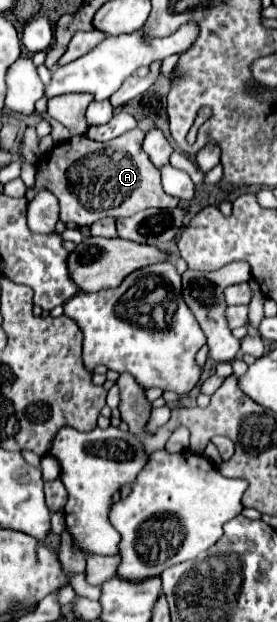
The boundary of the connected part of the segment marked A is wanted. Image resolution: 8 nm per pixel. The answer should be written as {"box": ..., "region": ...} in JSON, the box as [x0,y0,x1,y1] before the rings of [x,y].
{"box":[26,128,178,226],"region":[[[134,128],[110,142],[96,142],[88,136],[74,136],[68,144],[58,144],[40,164],[36,174],[36,184],[32,190],[26,192],[26,200],[32,200],[40,188],[48,188],[60,202],[60,220],[64,224],[80,224],[90,226],[92,222],[112,216],[112,218],[126,218],[146,208],[176,208],[178,200],[168,196],[160,184],[160,172],[148,160],[148,154],[142,150],[144,132]]]}

